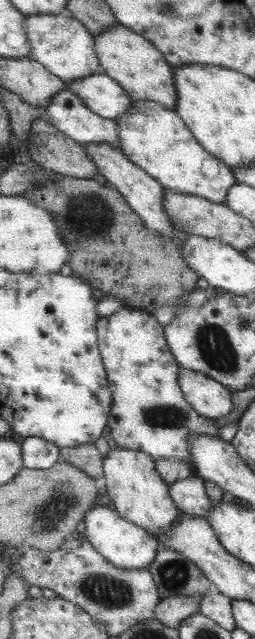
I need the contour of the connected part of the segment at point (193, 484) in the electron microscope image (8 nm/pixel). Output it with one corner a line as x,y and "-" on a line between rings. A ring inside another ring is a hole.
198,475
170,485
170,494
183,514
207,517
212,506
205,481

